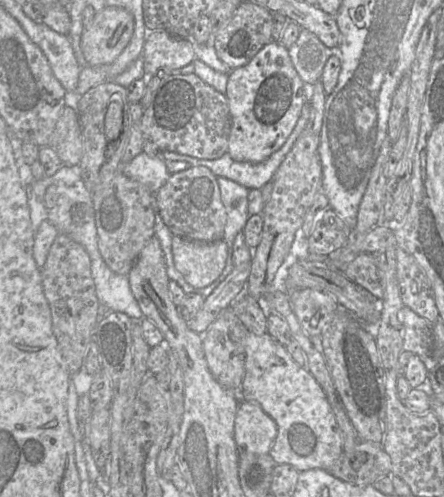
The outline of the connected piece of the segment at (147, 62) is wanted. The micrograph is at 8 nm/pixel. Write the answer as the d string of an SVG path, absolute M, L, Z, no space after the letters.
M149 31L142 50L145 75L154 76L163 69L176 70L193 63L194 43L164 31Z

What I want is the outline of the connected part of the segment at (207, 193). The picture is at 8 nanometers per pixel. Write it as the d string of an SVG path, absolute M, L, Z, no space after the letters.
M189 167L170 174L155 199L158 214L173 236L198 242L214 242L223 238L226 210L217 177L207 167Z

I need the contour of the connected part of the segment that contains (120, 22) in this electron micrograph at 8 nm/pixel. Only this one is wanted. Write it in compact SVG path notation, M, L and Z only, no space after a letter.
M105 6L95 13L80 41L85 62L90 66L113 63L129 44L134 33L133 16L120 7Z

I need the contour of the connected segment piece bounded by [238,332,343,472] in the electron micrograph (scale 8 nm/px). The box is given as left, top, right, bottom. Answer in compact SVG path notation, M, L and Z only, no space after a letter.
M248 332L245 340L245 373L238 393L241 399L259 404L276 422L278 432L269 455L277 464L292 465L300 472L310 469L329 471L341 456L341 432L324 390L311 373L305 367L299 366L285 347L268 333L257 335Z

